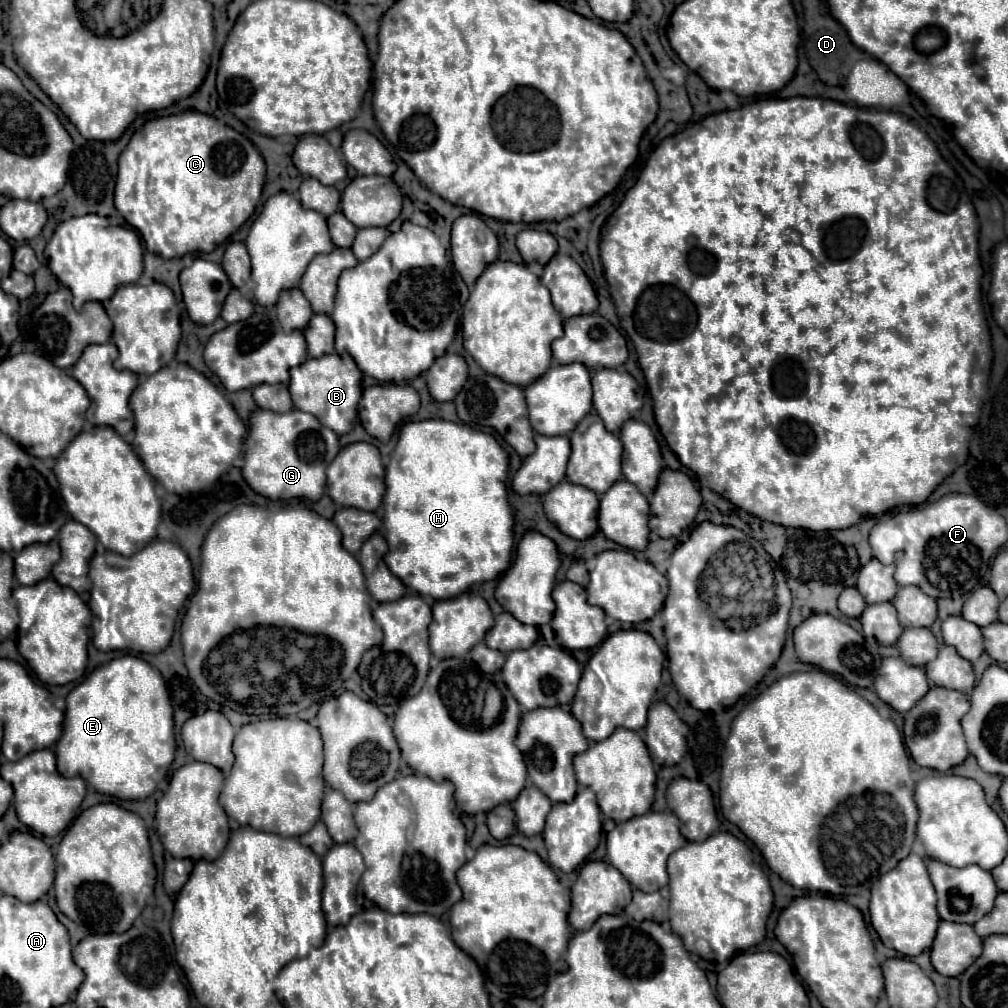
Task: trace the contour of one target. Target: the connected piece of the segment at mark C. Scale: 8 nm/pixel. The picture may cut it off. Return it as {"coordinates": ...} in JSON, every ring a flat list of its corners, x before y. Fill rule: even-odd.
{"coordinates":[[184,111,180,115,146,121,134,131,120,155,114,205,122,217,140,231,150,253,164,259,182,257,190,251,208,253,252,217,262,195,264,175,264,159,252,141,206,113]]}

